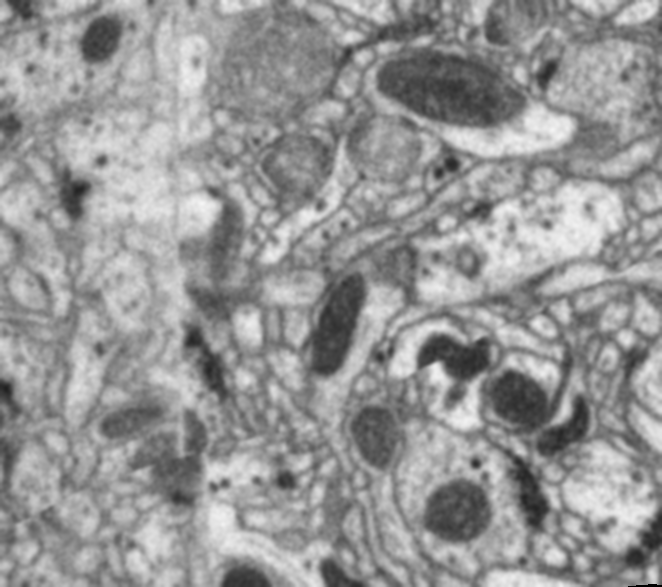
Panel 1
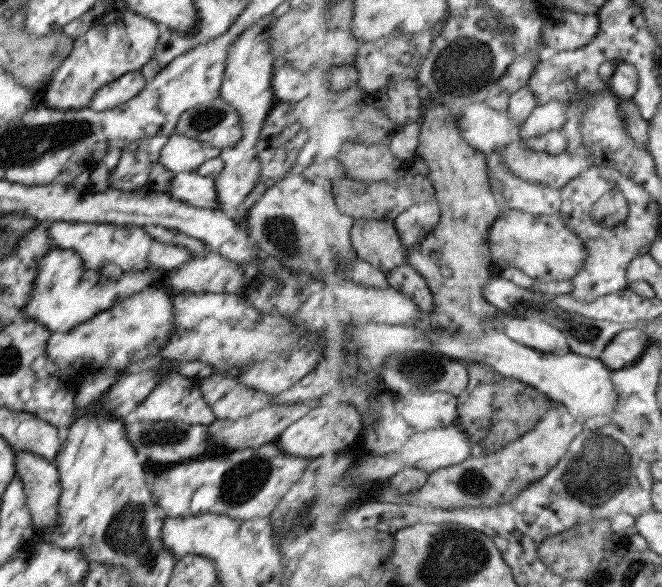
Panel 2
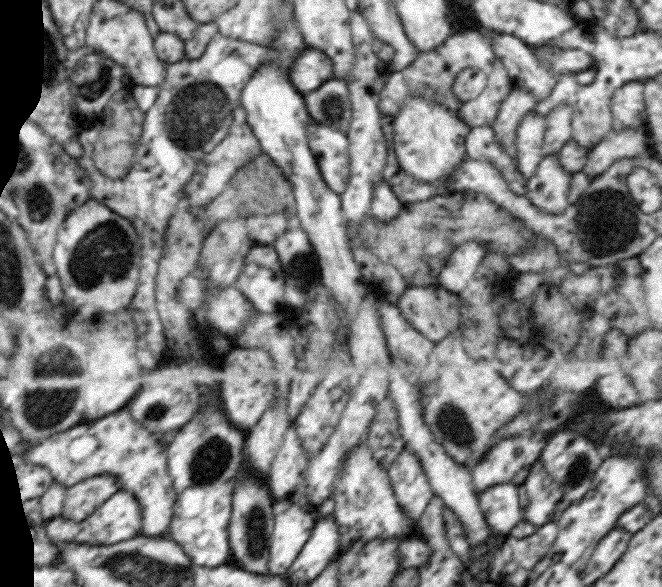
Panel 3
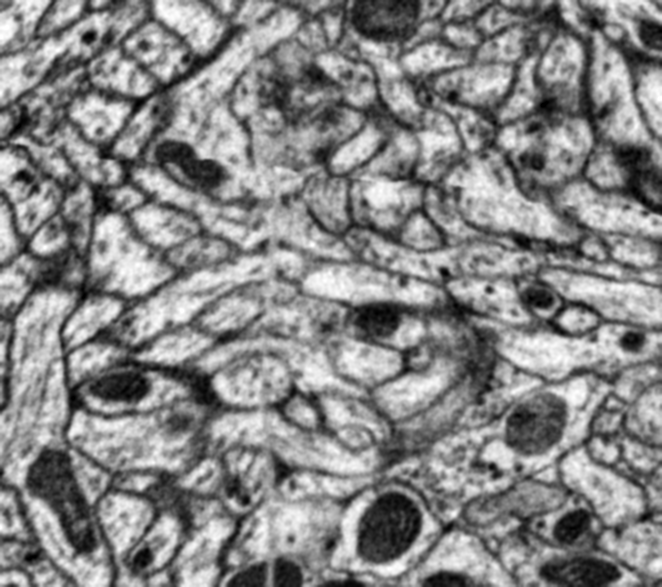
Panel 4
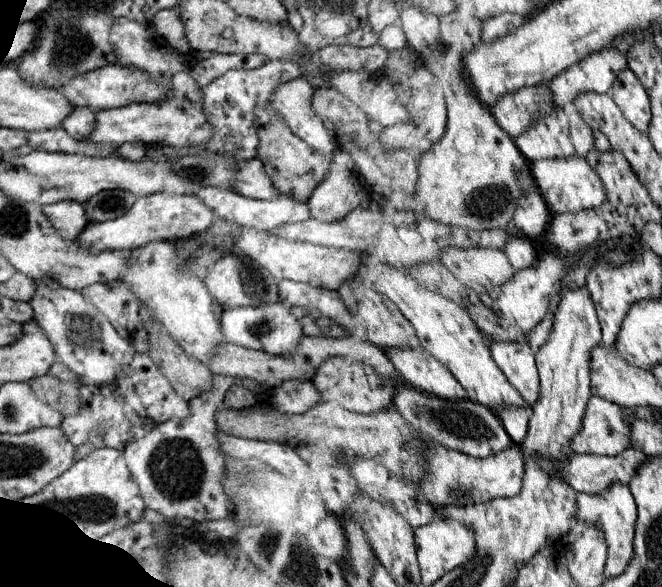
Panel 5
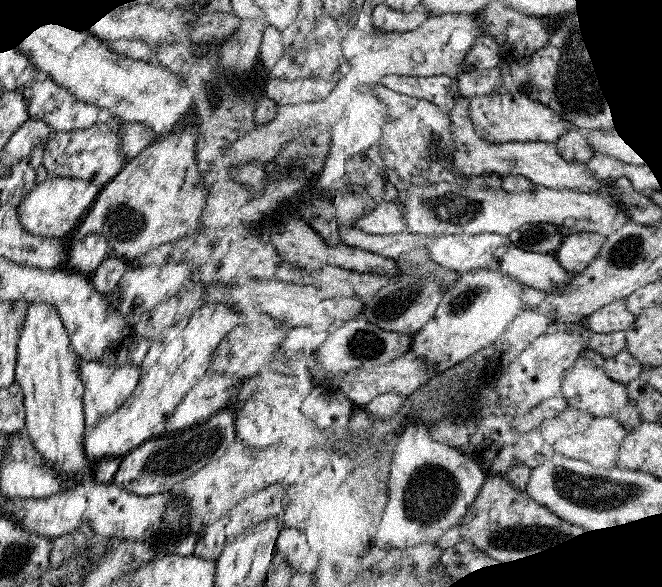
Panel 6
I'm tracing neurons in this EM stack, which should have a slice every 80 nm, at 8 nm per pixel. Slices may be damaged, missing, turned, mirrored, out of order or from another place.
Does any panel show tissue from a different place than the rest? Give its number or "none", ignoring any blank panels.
1

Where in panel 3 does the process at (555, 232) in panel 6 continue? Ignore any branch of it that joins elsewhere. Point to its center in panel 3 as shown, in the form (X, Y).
(329, 103)

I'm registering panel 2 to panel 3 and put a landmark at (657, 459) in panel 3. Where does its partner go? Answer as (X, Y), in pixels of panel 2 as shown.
(215, 46)

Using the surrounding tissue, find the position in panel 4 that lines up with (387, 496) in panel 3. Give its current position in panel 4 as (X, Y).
(141, 249)

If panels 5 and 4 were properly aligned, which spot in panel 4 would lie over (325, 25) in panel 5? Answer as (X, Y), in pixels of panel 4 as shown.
(375, 44)

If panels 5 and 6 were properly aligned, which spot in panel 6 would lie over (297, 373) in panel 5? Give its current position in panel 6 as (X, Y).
(327, 383)

